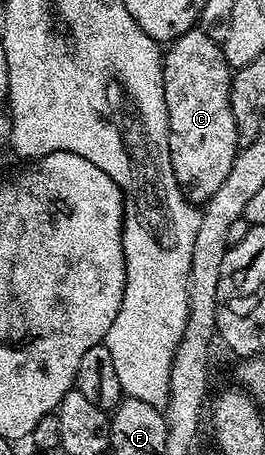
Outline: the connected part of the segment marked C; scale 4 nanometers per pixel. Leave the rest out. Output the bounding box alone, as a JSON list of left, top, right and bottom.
[163,29,241,204]

